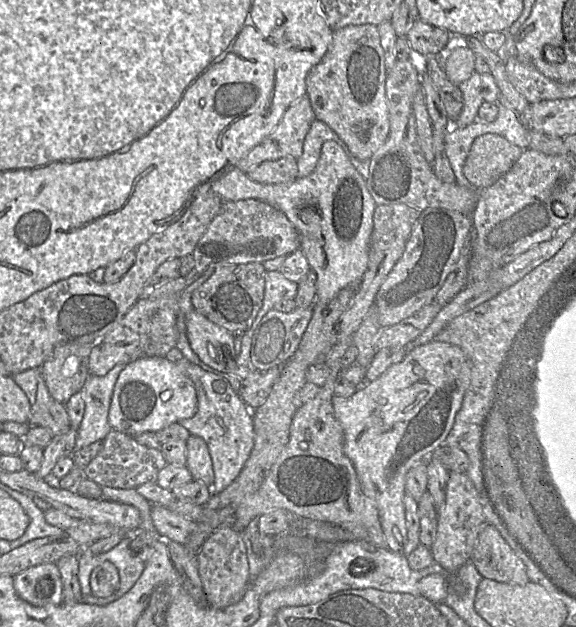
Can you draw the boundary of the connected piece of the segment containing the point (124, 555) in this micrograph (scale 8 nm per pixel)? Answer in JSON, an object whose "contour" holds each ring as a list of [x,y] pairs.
{"contour":[[[124,536],[119,542],[119,544],[117,544],[110,551],[102,554],[97,554],[100,555],[98,559],[102,561],[101,563],[99,563],[99,565],[104,562],[111,562],[118,569],[119,577],[120,577],[120,583],[118,589],[108,597],[96,597],[93,594],[83,595],[81,602],[88,603],[88,604],[96,604],[96,605],[107,605],[117,600],[121,596],[123,596],[134,586],[134,584],[137,582],[137,580],[139,579],[139,577],[144,571],[145,563],[143,563],[138,558],[135,557],[134,552],[131,551],[129,544],[130,544],[130,539],[127,536]]]}

